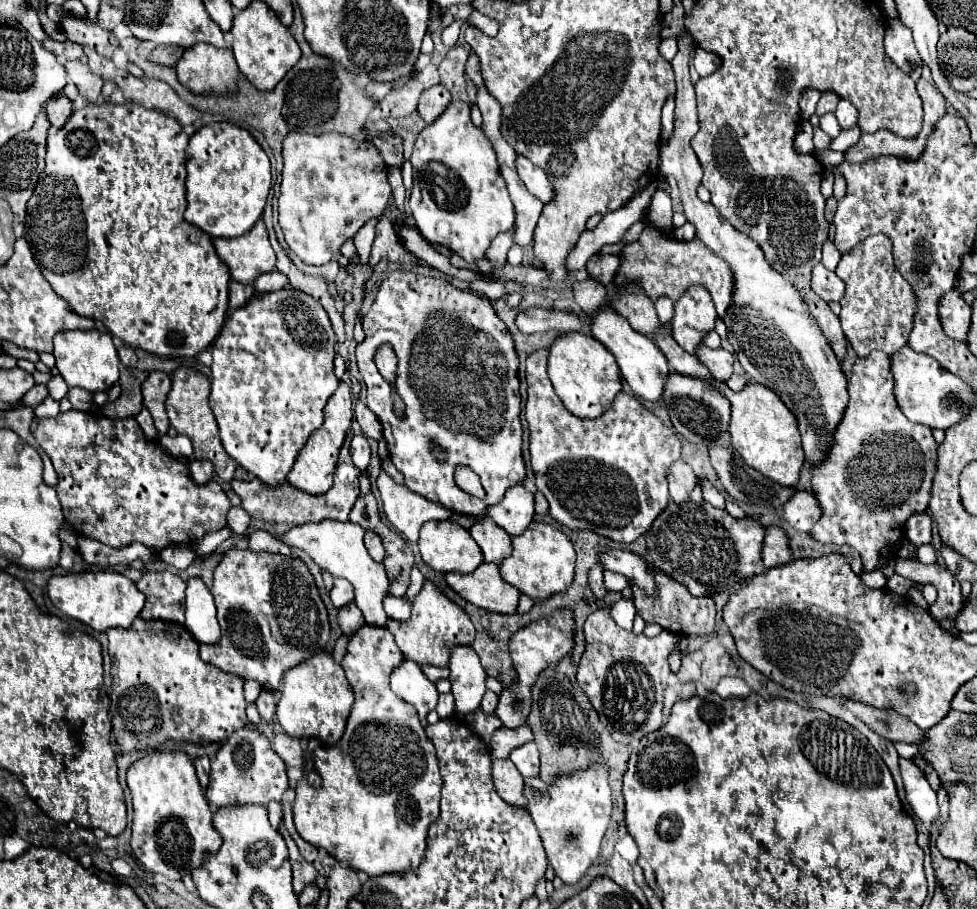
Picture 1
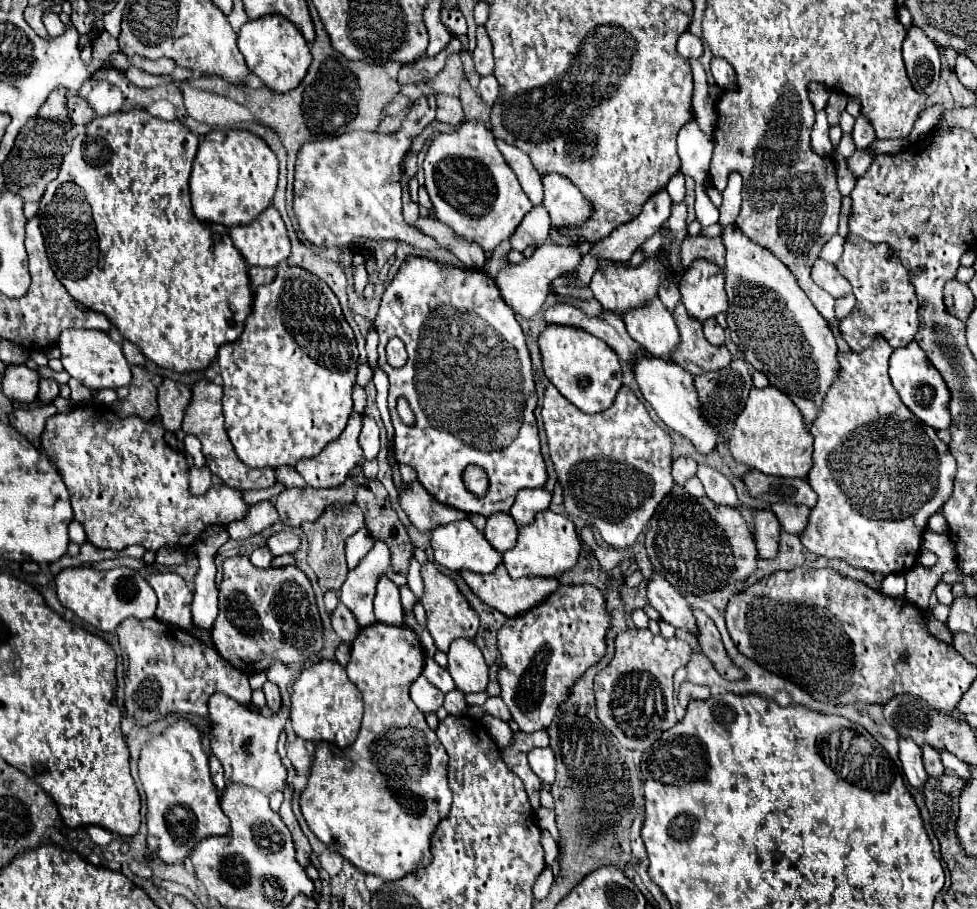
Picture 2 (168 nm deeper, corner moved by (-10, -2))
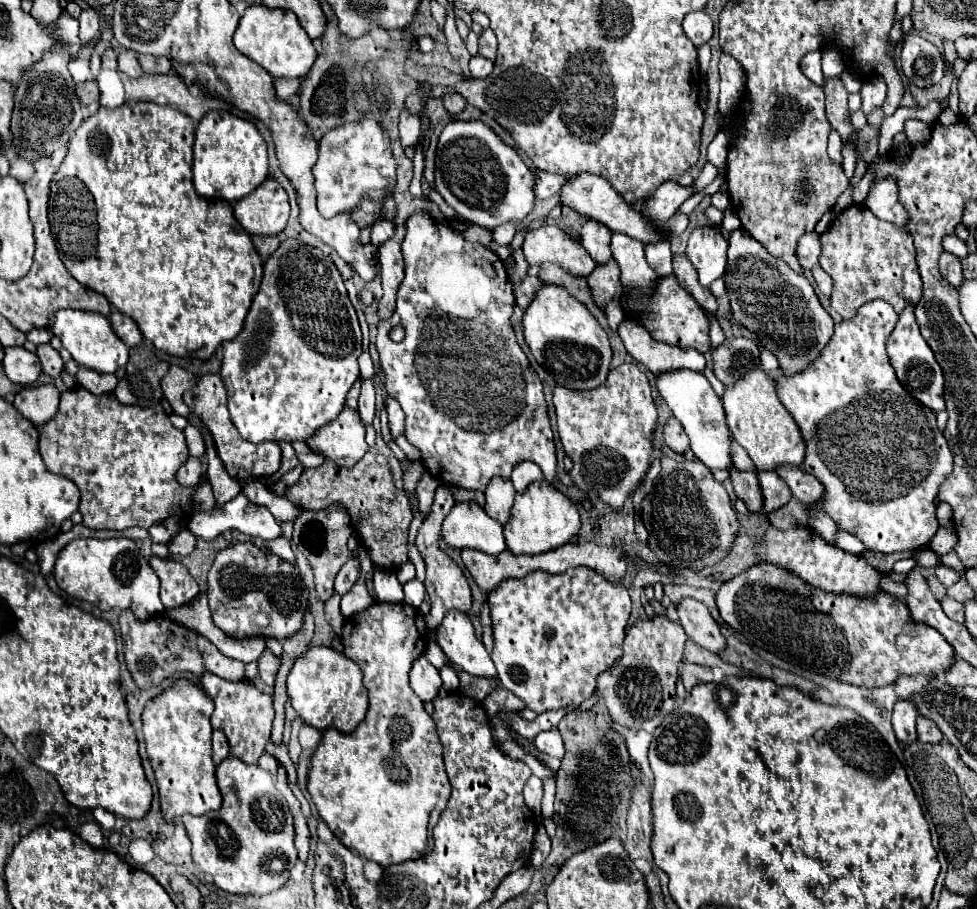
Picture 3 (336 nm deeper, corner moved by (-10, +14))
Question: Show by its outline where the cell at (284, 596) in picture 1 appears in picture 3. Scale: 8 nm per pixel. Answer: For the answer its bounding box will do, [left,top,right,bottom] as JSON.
[208,542,310,640]

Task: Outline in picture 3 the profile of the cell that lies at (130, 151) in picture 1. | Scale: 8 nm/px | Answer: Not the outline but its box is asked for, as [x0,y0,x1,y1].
[48,102,262,360]

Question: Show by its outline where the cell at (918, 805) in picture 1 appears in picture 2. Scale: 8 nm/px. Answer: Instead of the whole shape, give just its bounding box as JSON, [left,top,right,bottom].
[898,740,928,788]

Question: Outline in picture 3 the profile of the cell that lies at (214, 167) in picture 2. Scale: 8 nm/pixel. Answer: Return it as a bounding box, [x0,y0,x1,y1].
[193,112,268,202]

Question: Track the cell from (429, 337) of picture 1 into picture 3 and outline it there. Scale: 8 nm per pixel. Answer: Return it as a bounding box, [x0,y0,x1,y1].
[376,212,556,492]

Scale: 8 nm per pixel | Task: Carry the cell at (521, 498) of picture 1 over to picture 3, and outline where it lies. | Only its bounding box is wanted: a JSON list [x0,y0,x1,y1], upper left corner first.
[510,462,544,492]

